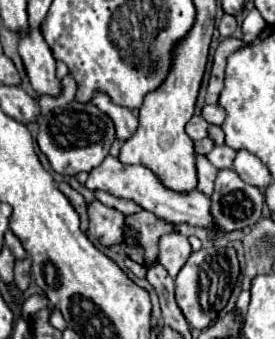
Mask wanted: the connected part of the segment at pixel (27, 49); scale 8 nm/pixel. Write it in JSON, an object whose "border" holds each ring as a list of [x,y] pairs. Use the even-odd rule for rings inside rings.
{"border":[[[40,29],[22,31],[18,41],[18,53],[24,61],[28,79],[38,95],[58,95],[60,81],[56,79],[56,61],[46,45]]]}

